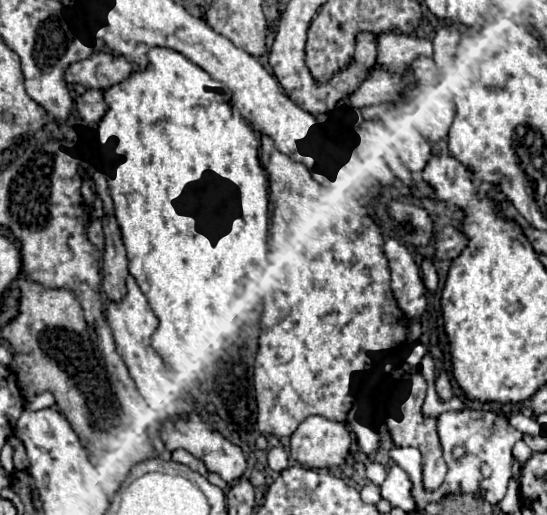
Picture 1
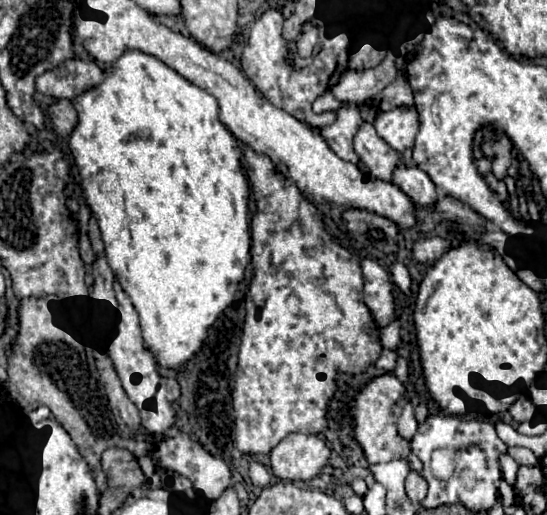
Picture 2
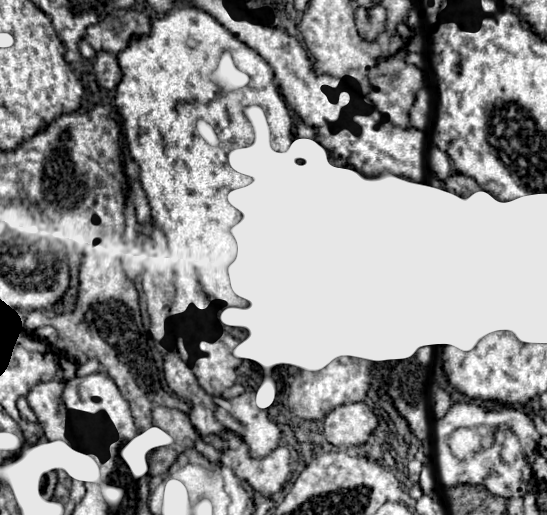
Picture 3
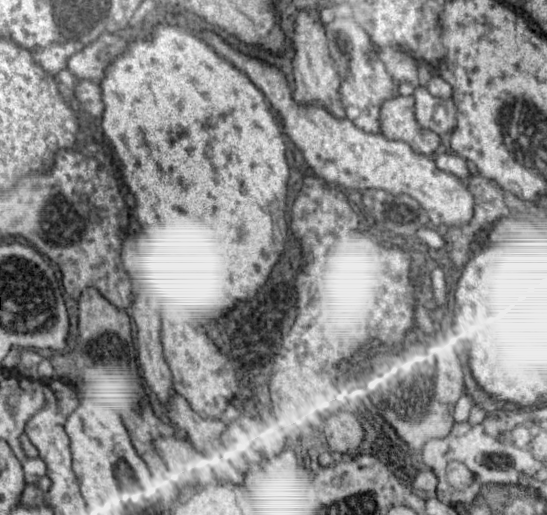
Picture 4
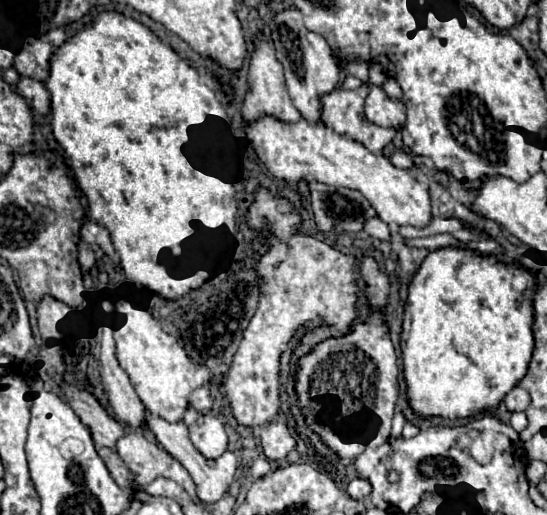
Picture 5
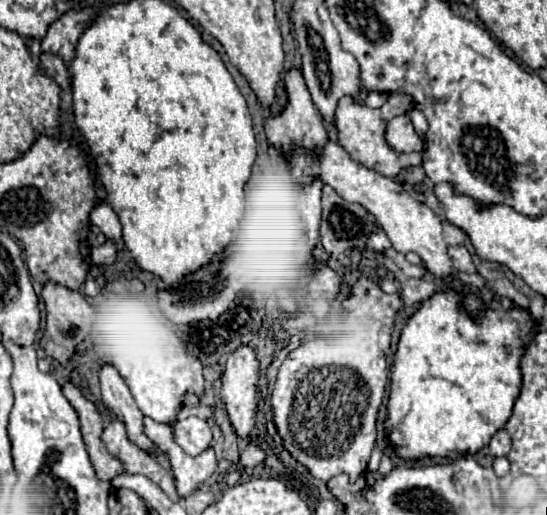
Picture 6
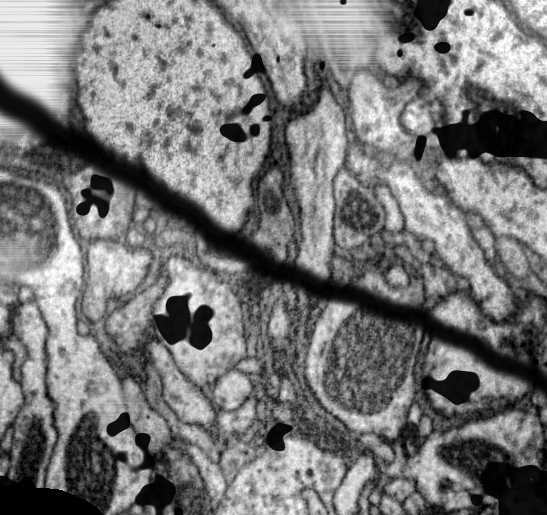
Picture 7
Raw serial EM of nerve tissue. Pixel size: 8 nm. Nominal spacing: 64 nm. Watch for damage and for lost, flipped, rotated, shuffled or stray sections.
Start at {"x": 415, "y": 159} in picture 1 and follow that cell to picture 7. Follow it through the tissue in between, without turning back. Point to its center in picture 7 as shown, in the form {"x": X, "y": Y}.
{"x": 376, "y": 112}

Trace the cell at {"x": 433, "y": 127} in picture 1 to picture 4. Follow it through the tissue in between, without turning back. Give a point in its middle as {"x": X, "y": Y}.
{"x": 431, "y": 113}

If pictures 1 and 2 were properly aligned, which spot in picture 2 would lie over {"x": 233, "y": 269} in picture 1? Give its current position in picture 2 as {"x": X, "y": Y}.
{"x": 219, "y": 272}

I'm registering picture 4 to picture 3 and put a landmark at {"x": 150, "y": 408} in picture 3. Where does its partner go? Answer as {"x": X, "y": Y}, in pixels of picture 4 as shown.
{"x": 147, "y": 437}

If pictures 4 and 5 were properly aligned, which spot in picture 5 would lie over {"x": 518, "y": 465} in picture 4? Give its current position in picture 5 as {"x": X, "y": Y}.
{"x": 457, "y": 471}

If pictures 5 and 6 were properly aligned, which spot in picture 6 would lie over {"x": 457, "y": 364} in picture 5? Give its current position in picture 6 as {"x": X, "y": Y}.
{"x": 447, "y": 397}

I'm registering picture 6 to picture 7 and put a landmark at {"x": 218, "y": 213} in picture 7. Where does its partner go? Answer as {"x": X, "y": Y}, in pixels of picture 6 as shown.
{"x": 205, "y": 212}

